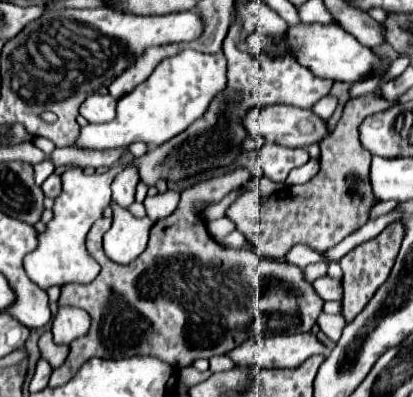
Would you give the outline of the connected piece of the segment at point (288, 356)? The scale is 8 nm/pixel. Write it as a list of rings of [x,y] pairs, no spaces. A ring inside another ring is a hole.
[[[280,334],[266,340],[246,340],[226,356],[236,366],[264,368],[296,368],[314,354],[326,354],[326,348],[314,334]]]

